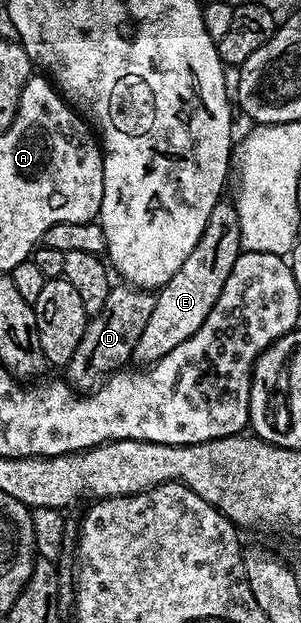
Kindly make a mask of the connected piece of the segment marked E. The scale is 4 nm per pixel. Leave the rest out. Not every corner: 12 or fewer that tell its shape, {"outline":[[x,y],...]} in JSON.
{"outline":[[221,200],[156,294],[131,361],[157,362],[206,324],[241,253]]}

